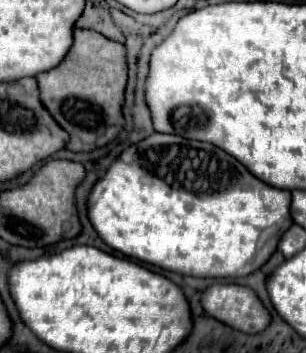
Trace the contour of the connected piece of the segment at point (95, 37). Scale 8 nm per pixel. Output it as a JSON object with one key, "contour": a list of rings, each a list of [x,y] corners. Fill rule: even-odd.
{"contour":[[[76,28],[72,48],[64,56],[64,60],[56,68],[38,74],[36,82],[38,82],[40,100],[44,102],[44,108],[52,114],[58,126],[70,134],[70,142],[66,144],[68,150],[74,152],[94,150],[98,146],[104,146],[108,140],[116,138],[116,134],[120,132],[120,128],[116,126],[122,124],[120,106],[124,100],[124,86],[126,86],[126,58],[124,58],[124,46],[120,42],[108,40],[94,30]]]}

